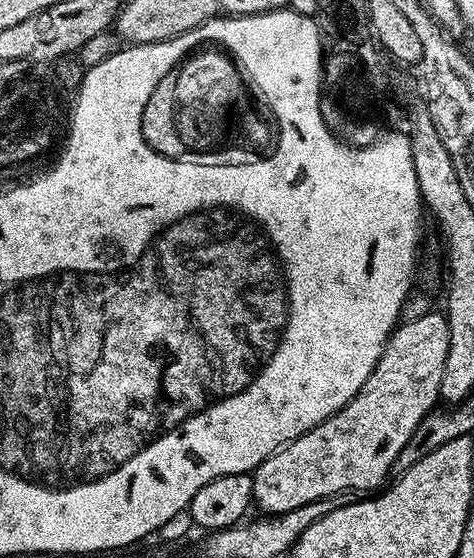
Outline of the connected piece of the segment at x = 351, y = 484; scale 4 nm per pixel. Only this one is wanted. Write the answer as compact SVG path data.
M433 309L412 323L400 322L387 338L387 348L377 361L365 385L337 413L321 421L313 429L274 451L261 466L256 467L251 481L254 506L267 515L283 515L309 501L349 490L371 493L384 486L383 478L392 474L397 453L405 449L419 422L440 402L441 377L445 373L445 357L449 357L449 325L446 314Z

